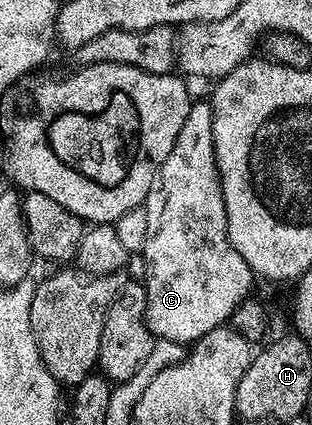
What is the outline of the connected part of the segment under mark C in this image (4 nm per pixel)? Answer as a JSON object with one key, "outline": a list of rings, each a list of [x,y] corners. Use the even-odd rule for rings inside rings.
{"outline":[[[176,144],[172,151],[168,151],[168,159],[164,159],[162,172],[159,173],[156,188],[146,196],[144,208],[148,215],[148,239],[144,239],[144,247],[140,254],[141,260],[146,260],[146,325],[150,328],[155,338],[164,341],[174,341],[177,345],[189,346],[191,343],[199,341],[208,331],[225,326],[229,322],[232,311],[241,301],[247,300],[251,296],[250,288],[254,285],[256,274],[244,263],[240,251],[232,247],[232,243],[226,234],[226,208],[224,207],[224,195],[222,194],[222,183],[218,180],[218,165],[213,156],[201,157],[198,153],[182,153],[183,146]]]}

